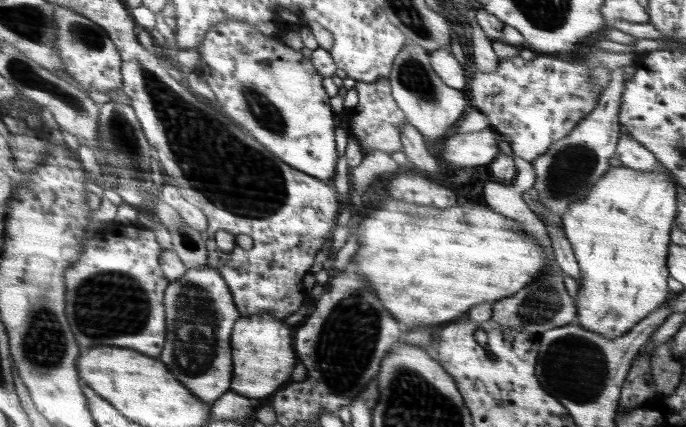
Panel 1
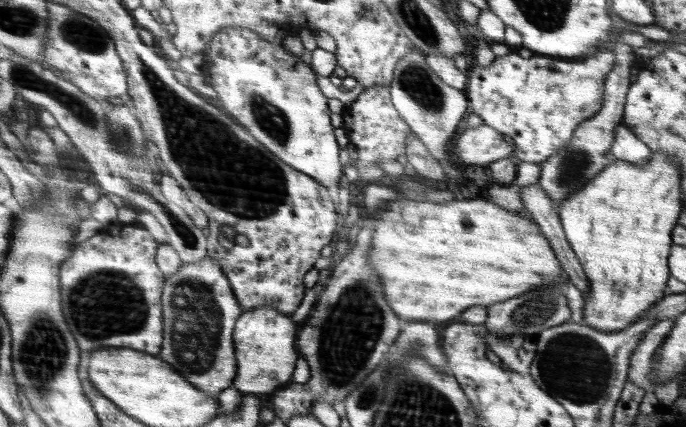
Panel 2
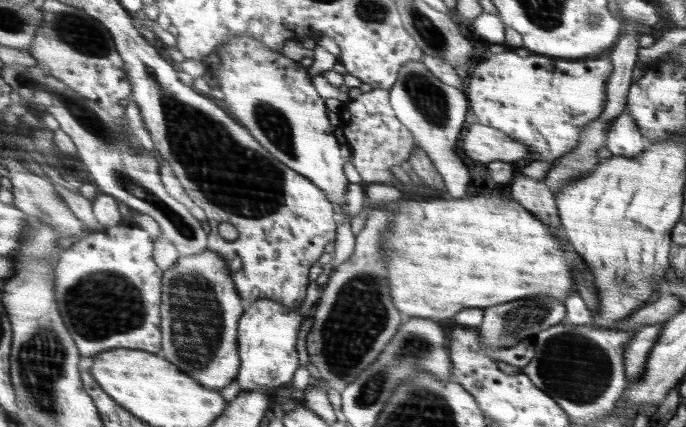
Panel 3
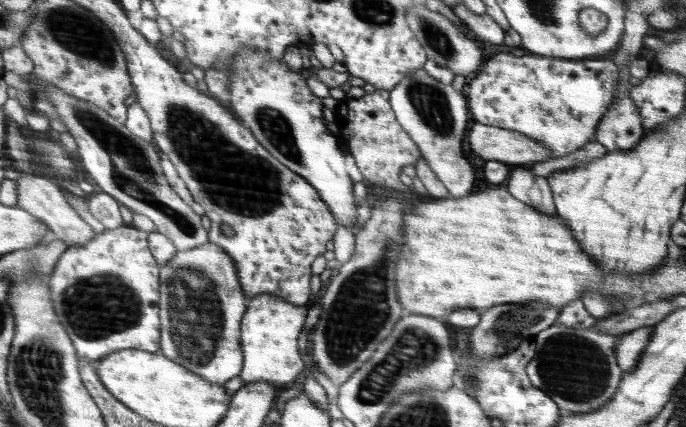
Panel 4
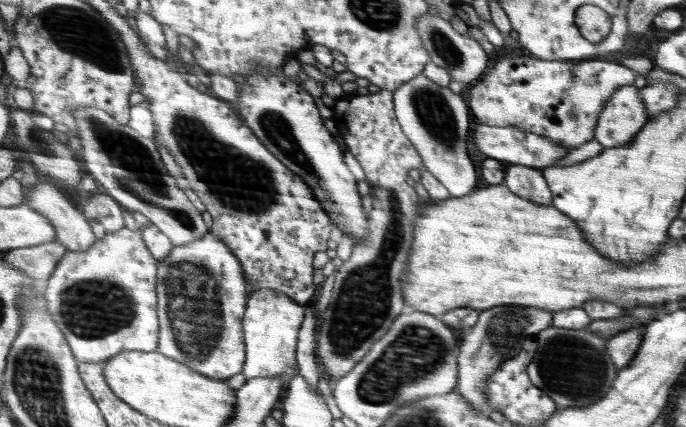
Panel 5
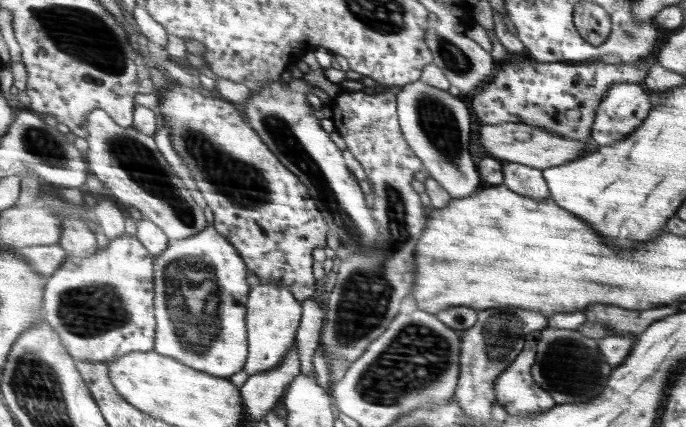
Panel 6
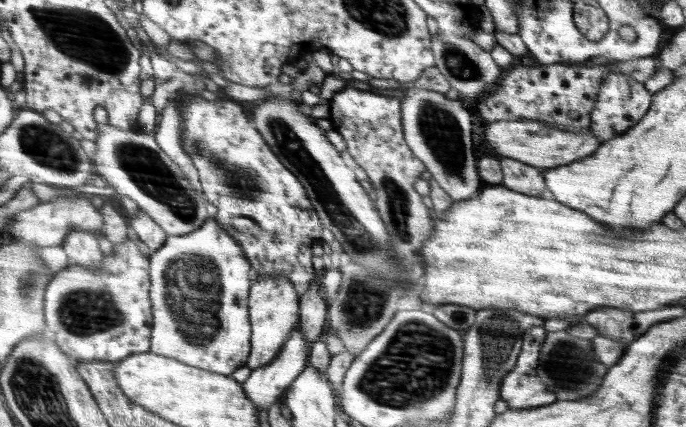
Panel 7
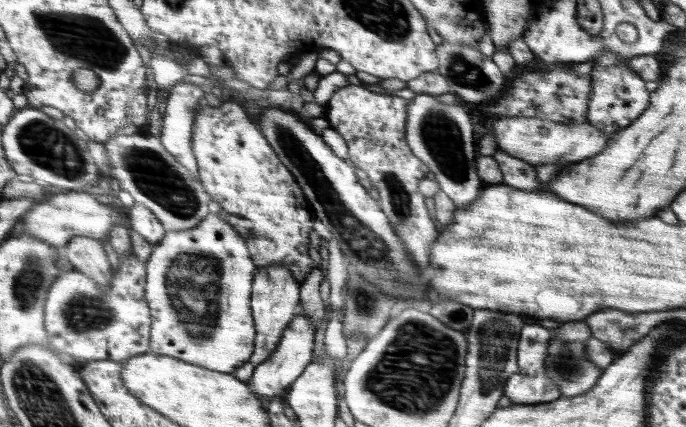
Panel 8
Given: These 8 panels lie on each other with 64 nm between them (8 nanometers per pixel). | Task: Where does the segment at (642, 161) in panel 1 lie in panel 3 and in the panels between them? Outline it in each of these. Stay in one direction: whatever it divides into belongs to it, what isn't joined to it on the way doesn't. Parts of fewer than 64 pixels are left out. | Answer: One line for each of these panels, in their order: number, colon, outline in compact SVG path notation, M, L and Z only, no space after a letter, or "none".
2: M619 124L619 128L615 128L609 150L617 160L627 160L631 164L645 164L651 156L651 150L631 130L627 130L625 124Z
3: M627 104L621 110L619 118L609 122L603 136L605 136L603 148L607 148L613 156L627 156L627 158L637 156L645 150L647 144L643 134L639 134L639 126L635 124L635 118L629 114Z

